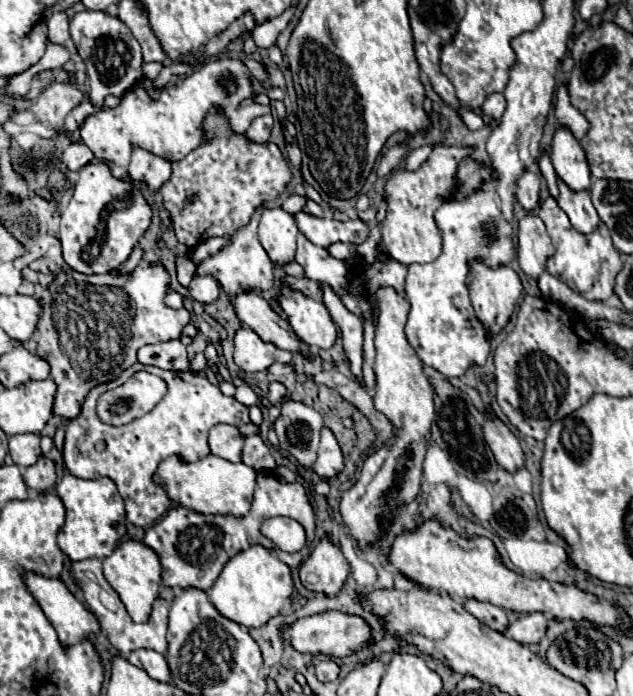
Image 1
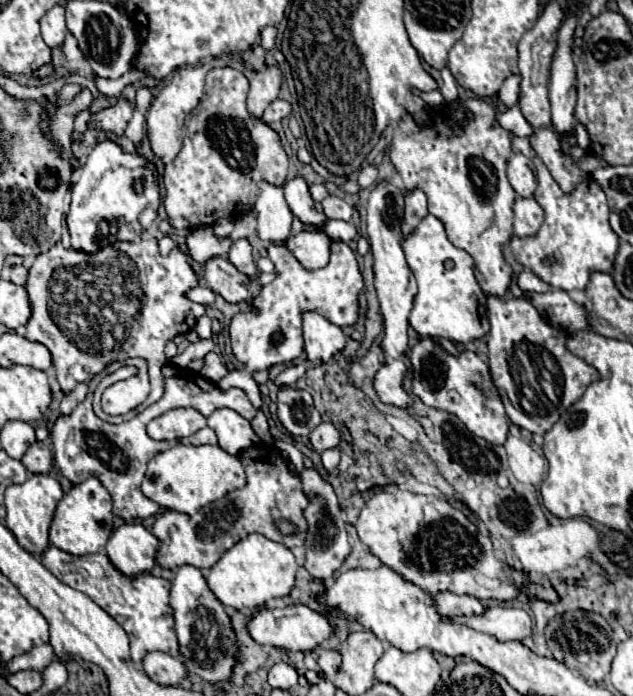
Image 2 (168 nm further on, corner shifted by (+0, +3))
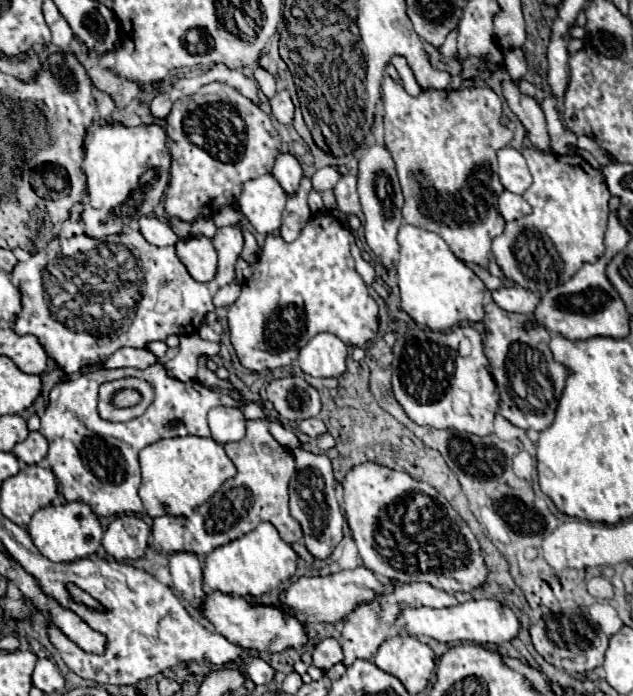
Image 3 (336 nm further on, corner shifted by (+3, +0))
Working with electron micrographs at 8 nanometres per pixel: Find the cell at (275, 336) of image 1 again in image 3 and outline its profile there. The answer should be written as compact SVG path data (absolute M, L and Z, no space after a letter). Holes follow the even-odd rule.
M206 236L178 240L176 252L196 282L214 280L218 272L218 256L212 246L212 240L208 240Z

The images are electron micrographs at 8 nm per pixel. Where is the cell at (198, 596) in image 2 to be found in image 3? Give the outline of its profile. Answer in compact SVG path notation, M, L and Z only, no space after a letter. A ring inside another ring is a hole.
M174 554L170 556L172 588L184 598L194 610L202 610L206 602L206 592L202 586L202 562L194 554Z

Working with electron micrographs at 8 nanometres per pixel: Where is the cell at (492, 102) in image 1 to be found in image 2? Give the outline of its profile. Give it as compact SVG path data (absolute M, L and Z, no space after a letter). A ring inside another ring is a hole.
M509 75L509 77L505 79L503 87L501 87L499 93L497 93L501 105L513 107L513 105L517 103L517 97L519 97L519 83L521 83L521 75Z

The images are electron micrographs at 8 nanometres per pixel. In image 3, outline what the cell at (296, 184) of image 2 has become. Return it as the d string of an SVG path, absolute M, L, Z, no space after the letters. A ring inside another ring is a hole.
M284 152L276 160L272 176L278 180L278 184L286 192L286 196L294 196L296 190L298 190L298 186L300 186L300 180L304 178L304 172L302 172L300 162L292 154Z

